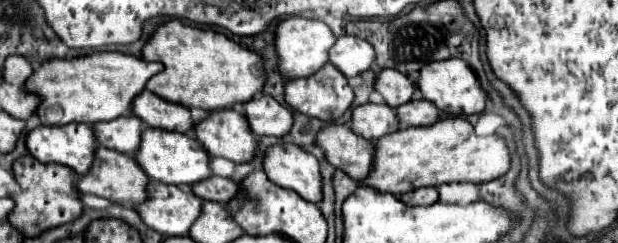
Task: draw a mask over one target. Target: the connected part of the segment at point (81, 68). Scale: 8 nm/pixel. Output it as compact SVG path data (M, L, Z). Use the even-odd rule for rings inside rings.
M93 52L73 60L49 60L41 64L27 80L27 90L43 98L37 110L41 124L65 126L69 122L81 122L93 126L129 114L135 96L139 96L147 80L159 72L163 72L161 62L147 62L121 52Z

